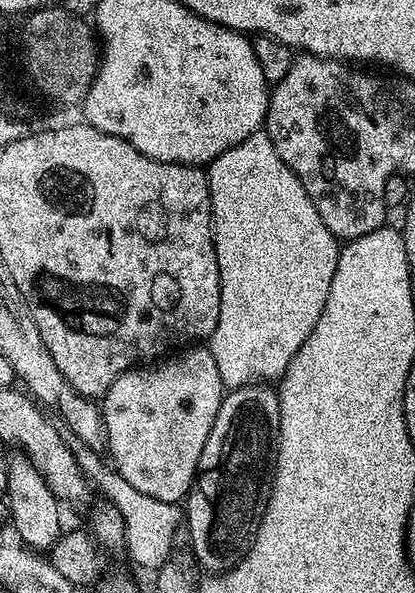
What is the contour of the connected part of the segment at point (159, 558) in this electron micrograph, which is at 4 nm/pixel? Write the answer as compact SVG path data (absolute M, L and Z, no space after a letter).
M82 444L74 447L77 464L92 483L95 482L107 493L106 501L117 508L123 517L123 546L127 554L139 566L148 566L151 572L158 571L159 567L167 563L172 557L171 545L175 542L175 533L181 530L181 510L174 502L153 500L153 496L145 496L133 488L117 473L106 461L98 458L92 447Z

